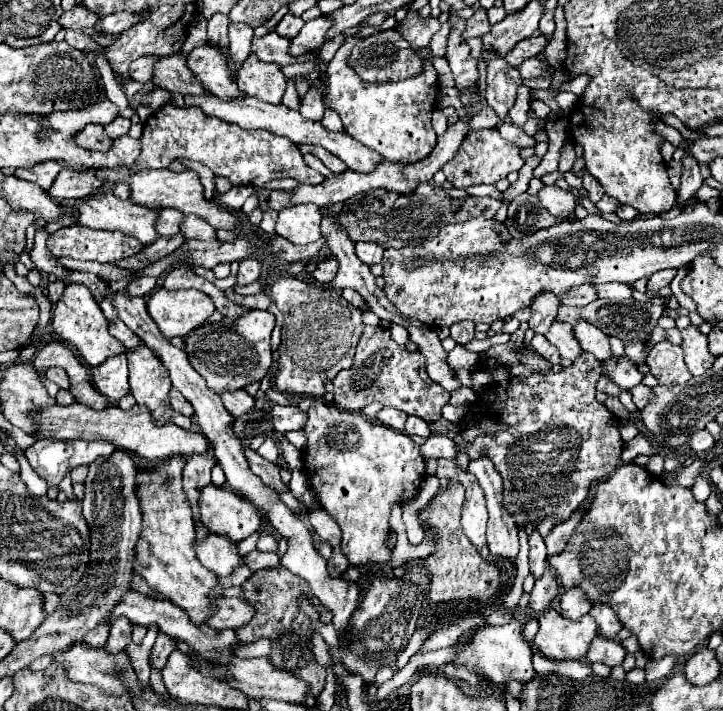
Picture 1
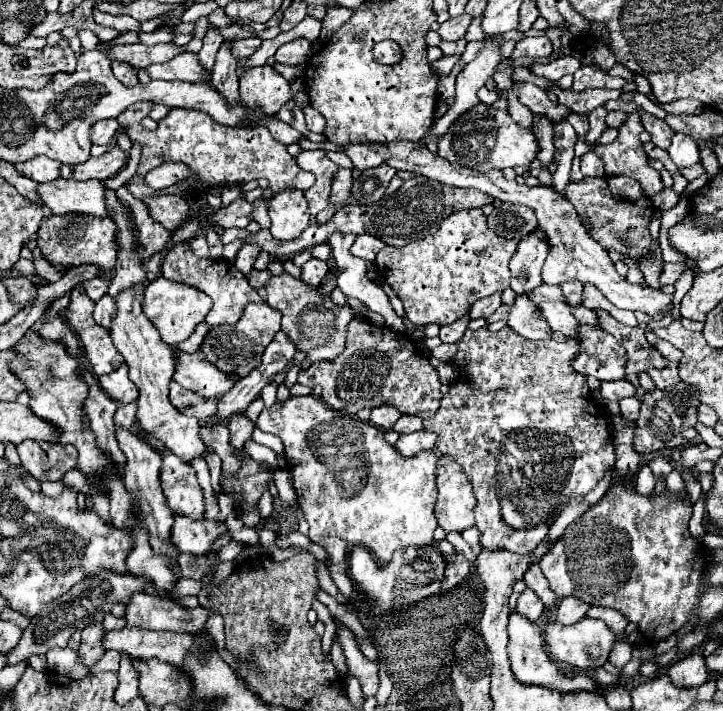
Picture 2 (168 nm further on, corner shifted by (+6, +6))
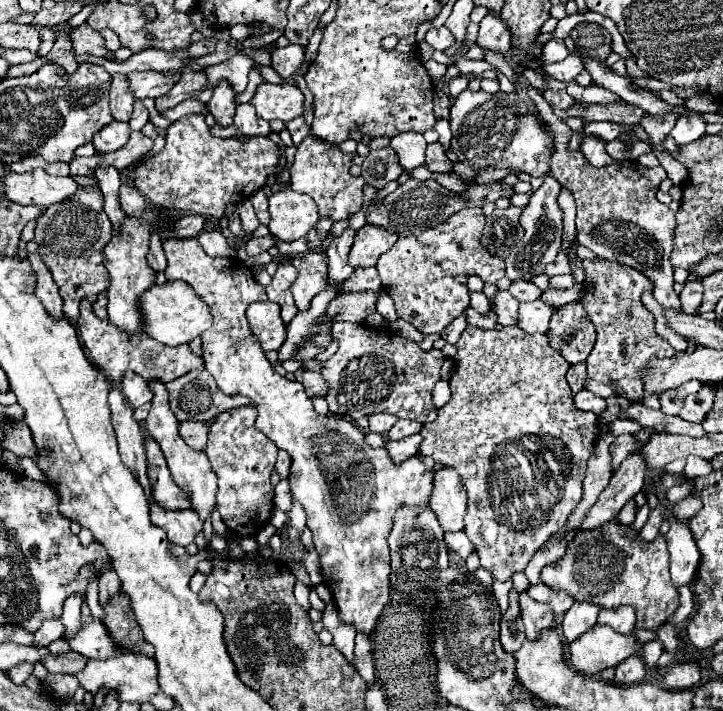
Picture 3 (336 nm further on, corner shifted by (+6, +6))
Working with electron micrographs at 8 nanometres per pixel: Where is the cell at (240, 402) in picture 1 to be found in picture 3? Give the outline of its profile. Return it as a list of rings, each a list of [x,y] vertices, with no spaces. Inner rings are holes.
[[[81,300],[81,314],[79,320],[75,322],[79,336],[85,344],[85,348],[91,354],[93,364],[113,382],[119,382],[119,378],[123,378],[123,374],[127,370],[133,370],[135,374],[147,378],[147,380],[161,380],[161,382],[169,382],[175,380],[187,372],[193,370],[203,370],[203,358],[195,356],[189,348],[189,344],[181,344],[181,346],[163,346],[159,342],[155,342],[151,336],[135,336],[135,338],[123,338],[123,334],[119,334],[115,330],[115,326],[111,326],[111,322],[101,320],[93,314],[91,302],[89,300]]]

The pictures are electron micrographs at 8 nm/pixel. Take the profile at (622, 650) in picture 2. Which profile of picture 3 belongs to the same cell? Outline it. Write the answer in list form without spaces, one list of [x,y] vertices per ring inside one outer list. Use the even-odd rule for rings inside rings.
[[[639,654],[629,656],[627,660],[615,666],[615,682],[617,684],[635,684],[645,676],[645,664]]]

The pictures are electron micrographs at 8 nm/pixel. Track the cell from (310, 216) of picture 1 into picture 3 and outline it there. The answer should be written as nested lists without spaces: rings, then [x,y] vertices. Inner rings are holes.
[[[289,186],[269,196],[269,230],[275,238],[293,242],[303,236],[319,222],[317,204],[311,196],[293,192]]]

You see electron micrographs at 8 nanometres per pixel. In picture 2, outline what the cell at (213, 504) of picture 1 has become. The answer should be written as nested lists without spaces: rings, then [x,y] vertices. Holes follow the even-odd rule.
[[[171,452],[163,454],[163,466],[161,466],[161,488],[167,498],[169,508],[175,514],[183,514],[189,518],[203,518],[205,506],[203,506],[203,492],[197,482],[195,470],[181,462]]]

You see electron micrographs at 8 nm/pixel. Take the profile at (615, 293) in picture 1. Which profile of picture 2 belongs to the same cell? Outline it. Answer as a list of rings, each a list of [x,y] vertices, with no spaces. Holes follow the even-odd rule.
[[[565,282],[565,284],[559,284],[559,288],[563,290],[563,296],[569,300],[569,302],[573,302],[573,304],[581,304],[581,290],[583,290],[583,286],[579,284],[579,282]]]

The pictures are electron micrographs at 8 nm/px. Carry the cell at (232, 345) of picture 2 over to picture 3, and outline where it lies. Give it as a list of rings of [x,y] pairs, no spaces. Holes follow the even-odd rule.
[[[259,302],[247,308],[247,320],[251,334],[261,344],[263,352],[279,350],[279,342],[283,342],[285,324],[279,316],[279,306],[275,302]]]

